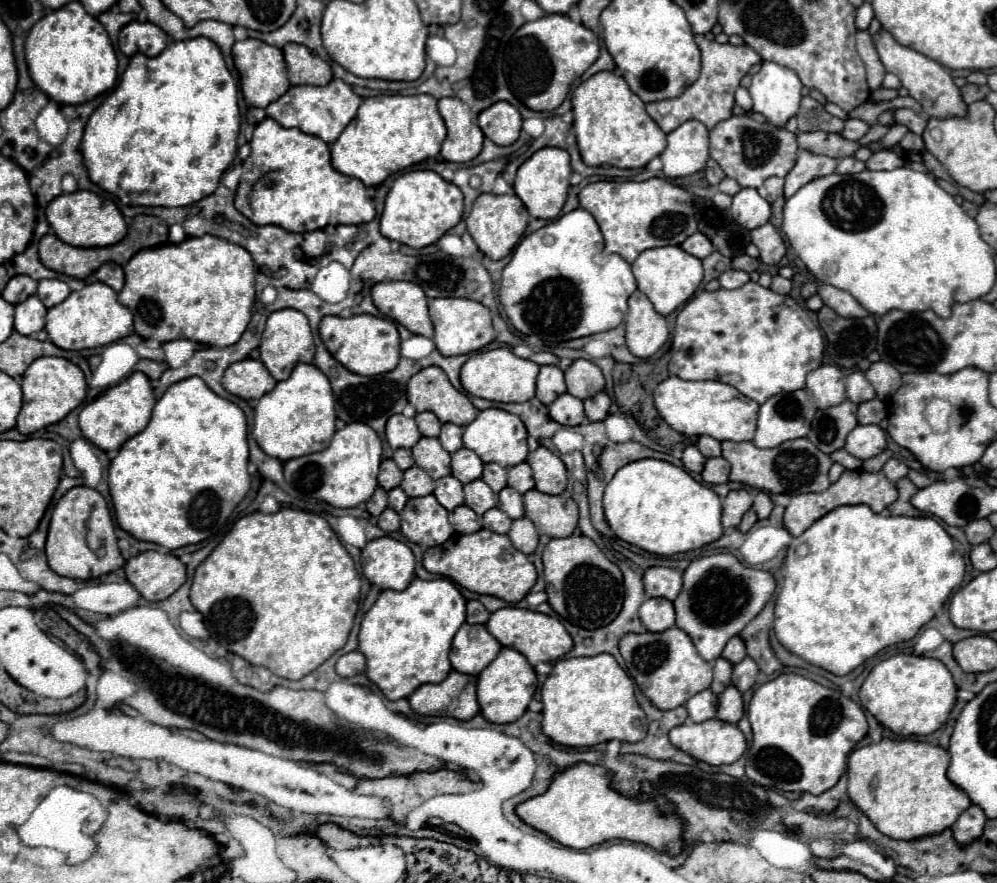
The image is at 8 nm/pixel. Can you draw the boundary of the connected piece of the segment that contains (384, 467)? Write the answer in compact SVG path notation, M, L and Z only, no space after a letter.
M381 460L381 472L379 472L377 479L378 485L389 492L391 488L401 484L403 472L399 470L399 466L393 460Z

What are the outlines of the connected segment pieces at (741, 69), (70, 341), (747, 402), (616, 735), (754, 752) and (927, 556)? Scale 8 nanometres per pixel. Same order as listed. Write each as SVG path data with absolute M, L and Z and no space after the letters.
M695 36L695 42L701 50L701 76L695 84L691 84L681 96L671 98L671 100L661 100L661 102L651 102L647 104L647 114L659 124L663 132L671 132L677 126L681 126L687 120L699 120L707 128L713 128L717 122L725 120L731 116L731 108L735 104L735 90L741 82L741 78L749 72L749 68L757 62L761 62L761 56L749 48L747 44L743 46L733 46L733 44L719 44L719 42L709 42L703 36Z
M95 282L87 284L79 292L71 292L67 300L53 306L47 312L45 330L55 346L63 350L85 350L105 346L133 334L133 316L129 308L119 304L117 292L113 288L107 288L103 282Z
M669 376L655 388L653 396L655 396L655 408L661 414L661 418L681 434L687 436L707 434L719 442L723 440L743 442L743 440L753 440L755 436L759 404L743 396L739 390L735 390L729 384L715 380L689 382L677 376Z
M597 654L589 658L565 658L553 666L553 672L541 686L543 702L543 732L557 744L581 748L595 746L599 742L621 740L621 742L639 742L647 734L647 718L635 698L635 684L627 672L617 664L611 654Z
M781 674L761 684L749 702L753 742L747 752L747 776L777 792L823 794L845 772L855 744L867 734L867 718L859 704L839 690L821 686L799 674Z
M857 504L857 506L839 506L835 510L831 510L829 514L825 514L823 518L815 520L801 536L793 538L789 550L787 550L787 558L785 558L785 580L781 586L781 592L777 596L777 604L775 604L775 636L777 640L793 654L797 654L799 658L825 668L837 676L845 676L851 670L855 670L857 666L861 666L867 658L875 656L879 650L903 642L903 640L911 640L919 628L923 624L927 624L935 612L945 604L945 600L949 598L949 594L963 582L965 576L965 560L963 556L955 550L951 536L943 530L943 526L939 522L935 522L931 516L881 516L871 512L871 508L867 508L867 504Z

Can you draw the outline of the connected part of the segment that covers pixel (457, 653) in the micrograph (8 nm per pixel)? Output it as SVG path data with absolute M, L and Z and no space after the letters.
M463 624L453 638L451 648L451 664L453 670L461 674L477 676L489 662L499 654L501 644L487 632L485 626Z

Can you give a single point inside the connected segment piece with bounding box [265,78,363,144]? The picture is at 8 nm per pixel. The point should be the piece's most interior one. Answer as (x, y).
(323, 111)

